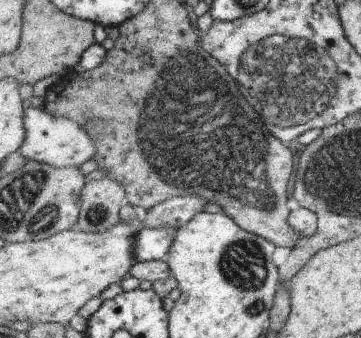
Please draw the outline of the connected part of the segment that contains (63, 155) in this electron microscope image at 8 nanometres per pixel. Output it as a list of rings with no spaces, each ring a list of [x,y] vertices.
[[[41,107],[27,108],[26,118],[26,141],[19,147],[18,152],[29,162],[45,163],[51,167],[81,167],[89,159],[94,159],[98,154],[98,144],[93,136],[75,120],[68,117],[53,115],[50,111]]]

